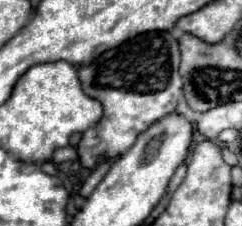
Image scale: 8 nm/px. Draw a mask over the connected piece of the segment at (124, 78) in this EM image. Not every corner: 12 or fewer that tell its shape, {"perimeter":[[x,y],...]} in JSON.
{"perimeter":[[171,32],[77,68],[103,106],[81,166],[125,154],[183,96]]}

